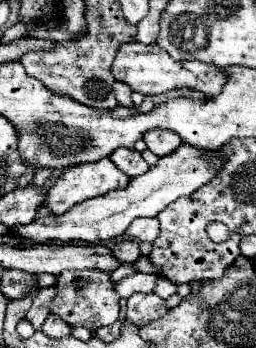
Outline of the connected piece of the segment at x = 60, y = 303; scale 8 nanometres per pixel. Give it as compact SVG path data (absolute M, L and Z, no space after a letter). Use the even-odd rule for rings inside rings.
M65 270L57 276L57 296L51 302L51 312L61 316L71 326L85 326L95 332L101 326L113 324L119 318L119 296L113 288L109 272L103 270Z

